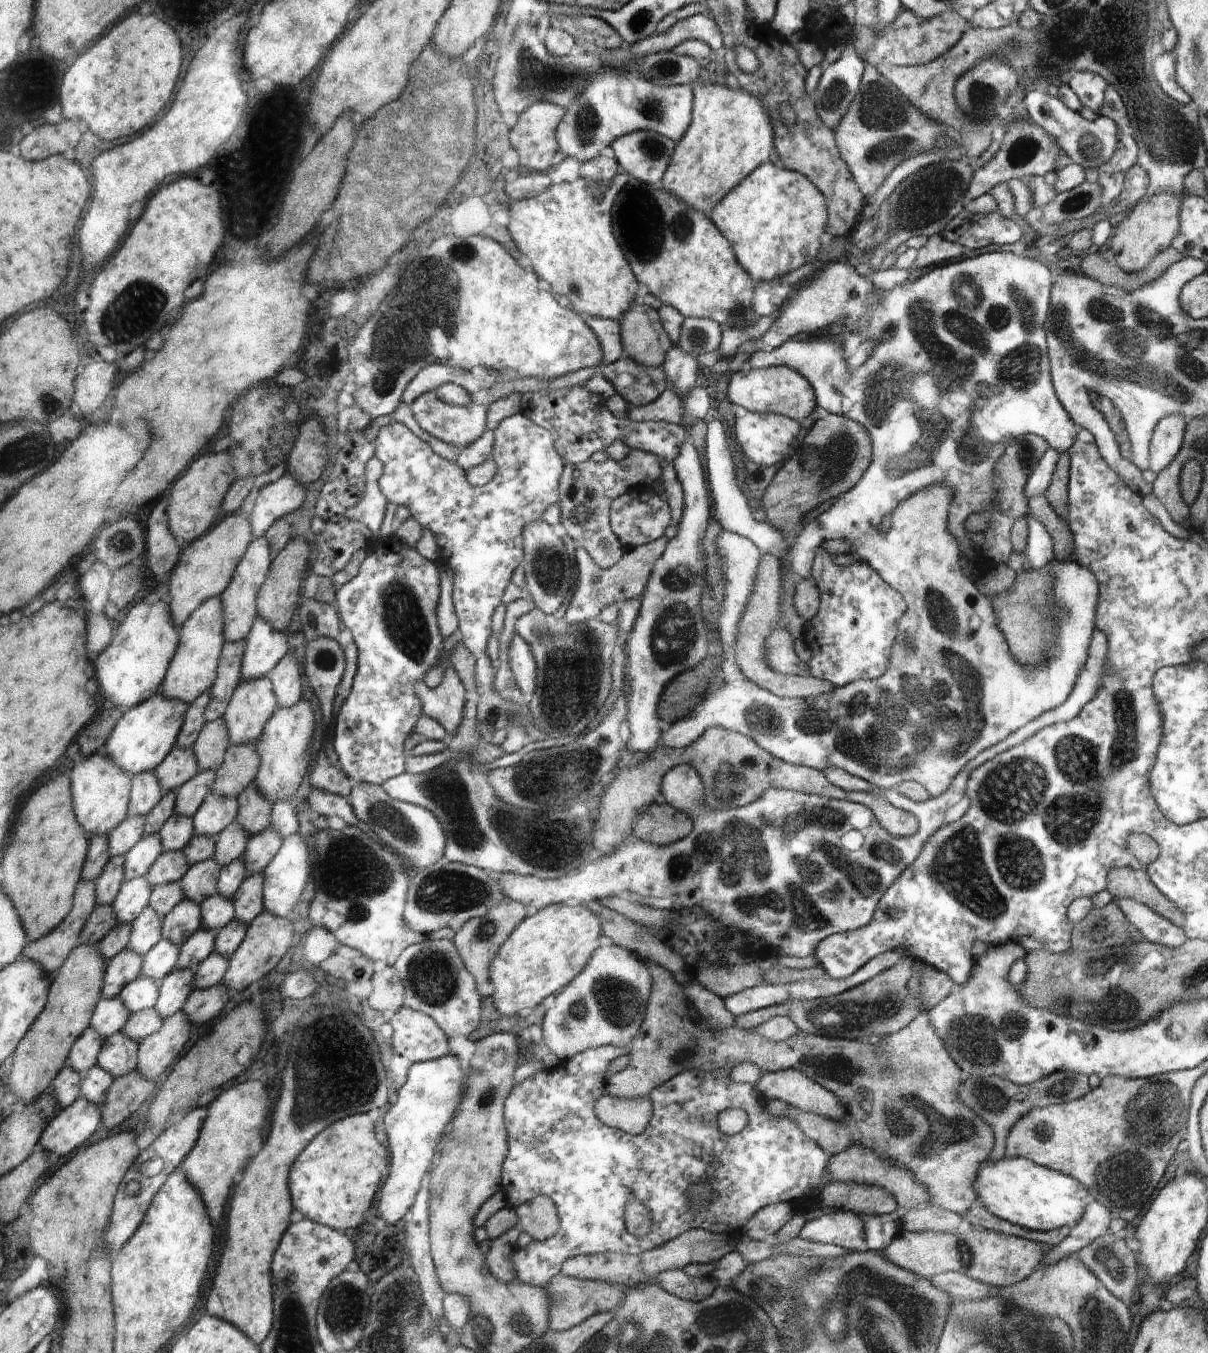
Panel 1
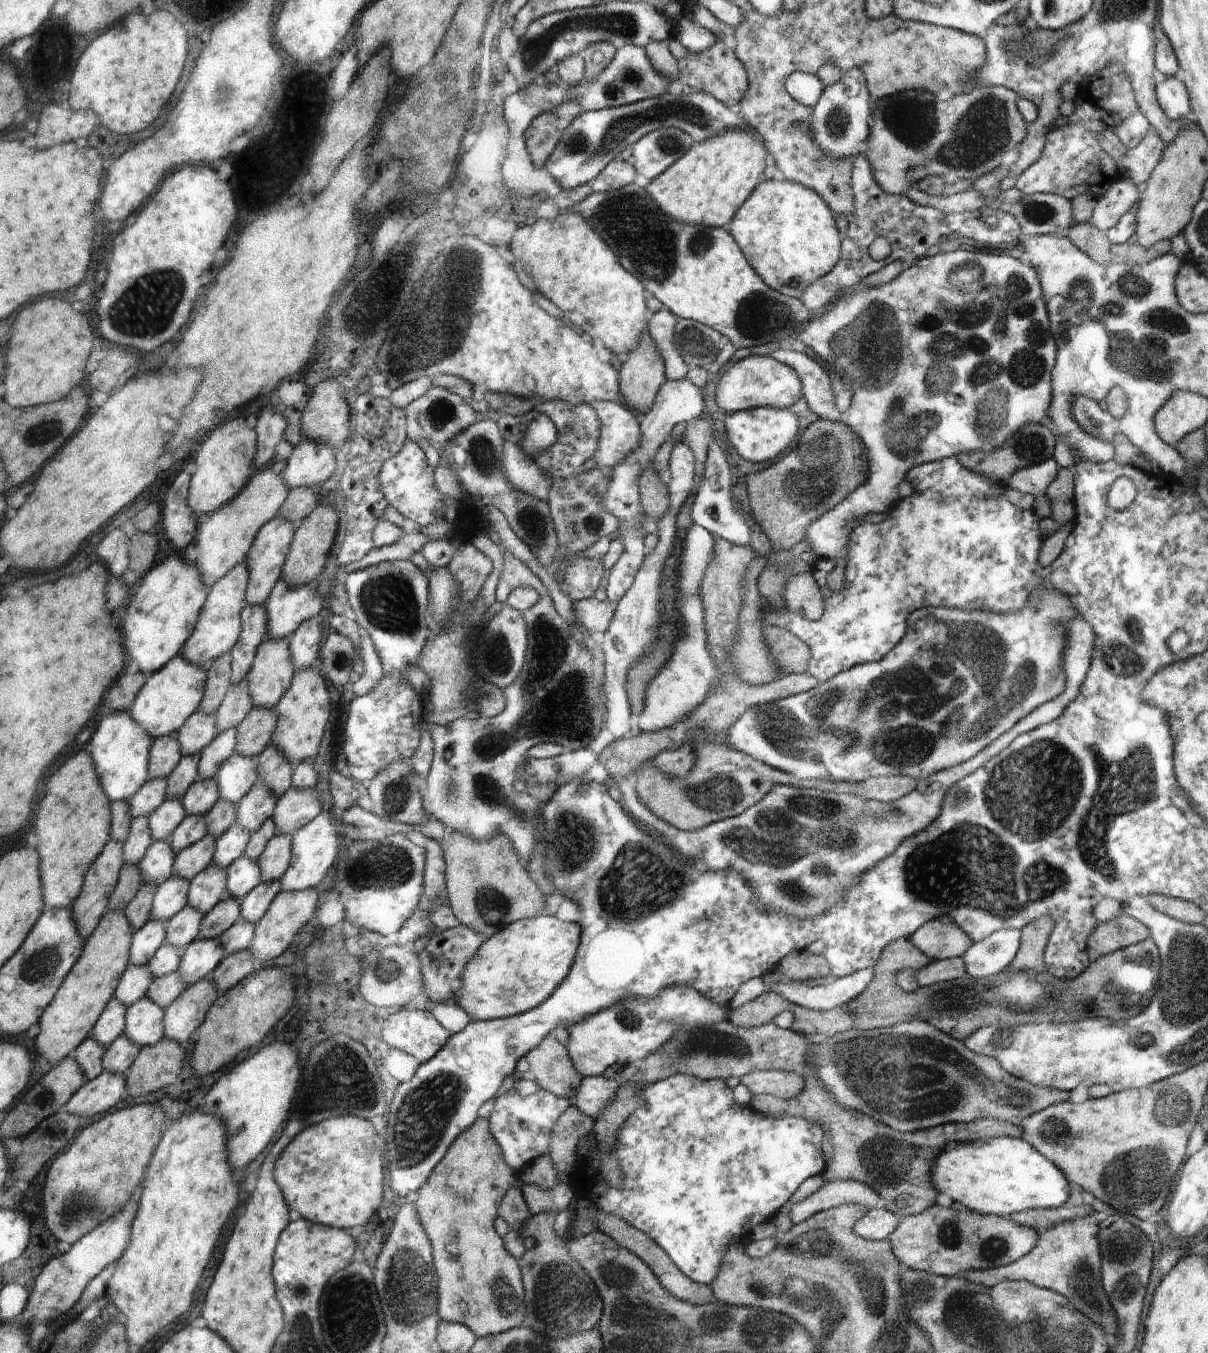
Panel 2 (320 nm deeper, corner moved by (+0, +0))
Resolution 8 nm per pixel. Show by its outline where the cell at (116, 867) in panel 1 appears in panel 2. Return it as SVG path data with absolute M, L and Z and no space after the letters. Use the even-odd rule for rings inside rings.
M142 815L132 818L130 832L123 842L123 862L126 862L127 865L138 864L153 842L149 817Z

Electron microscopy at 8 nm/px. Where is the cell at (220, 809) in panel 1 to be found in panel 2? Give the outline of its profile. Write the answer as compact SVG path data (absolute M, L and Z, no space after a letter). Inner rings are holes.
M234 753L219 768L214 778L219 790L219 798L233 805L259 778L259 760L256 755Z

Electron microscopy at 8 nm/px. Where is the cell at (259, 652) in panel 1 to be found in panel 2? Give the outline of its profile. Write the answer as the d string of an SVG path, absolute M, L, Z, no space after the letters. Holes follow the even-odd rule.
M278 581L278 584L273 589L271 596L266 601L269 636L272 639L290 637L290 635L309 618L318 615L322 610L322 602L324 598L318 594L317 584L312 586L310 583L301 585L292 585L284 581Z

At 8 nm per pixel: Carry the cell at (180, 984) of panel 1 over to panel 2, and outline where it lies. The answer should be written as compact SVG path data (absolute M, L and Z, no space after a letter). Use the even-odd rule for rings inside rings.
M219 937L194 939L182 950L178 970L186 979L187 986L204 979L222 962L226 956Z

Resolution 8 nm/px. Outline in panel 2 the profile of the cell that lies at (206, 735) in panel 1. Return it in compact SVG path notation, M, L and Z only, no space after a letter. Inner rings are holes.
M244 677L226 691L218 710L215 725L219 734L236 727L255 706L249 689L249 680Z

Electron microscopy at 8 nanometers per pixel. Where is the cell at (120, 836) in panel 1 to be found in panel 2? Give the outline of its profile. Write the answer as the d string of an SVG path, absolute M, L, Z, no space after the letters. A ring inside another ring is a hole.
M156 777L148 779L139 789L136 794L133 794L128 800L131 808L131 818L136 818L142 815L147 817L151 812L154 812L166 796L167 777Z

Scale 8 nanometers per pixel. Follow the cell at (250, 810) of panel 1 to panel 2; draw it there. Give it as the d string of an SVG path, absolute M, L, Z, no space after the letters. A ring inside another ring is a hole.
M272 744L258 754L257 758L260 781L267 784L277 798L280 798L291 787L294 764Z

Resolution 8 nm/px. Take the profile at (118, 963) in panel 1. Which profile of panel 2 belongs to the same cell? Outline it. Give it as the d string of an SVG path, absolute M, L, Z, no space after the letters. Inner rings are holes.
M148 919L133 932L129 948L129 966L147 965L154 953L165 943L166 922Z

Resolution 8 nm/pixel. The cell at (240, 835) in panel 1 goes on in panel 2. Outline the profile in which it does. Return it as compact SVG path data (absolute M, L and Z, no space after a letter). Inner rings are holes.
M256 781L235 806L236 823L253 833L265 820L273 816L277 800L267 784Z

